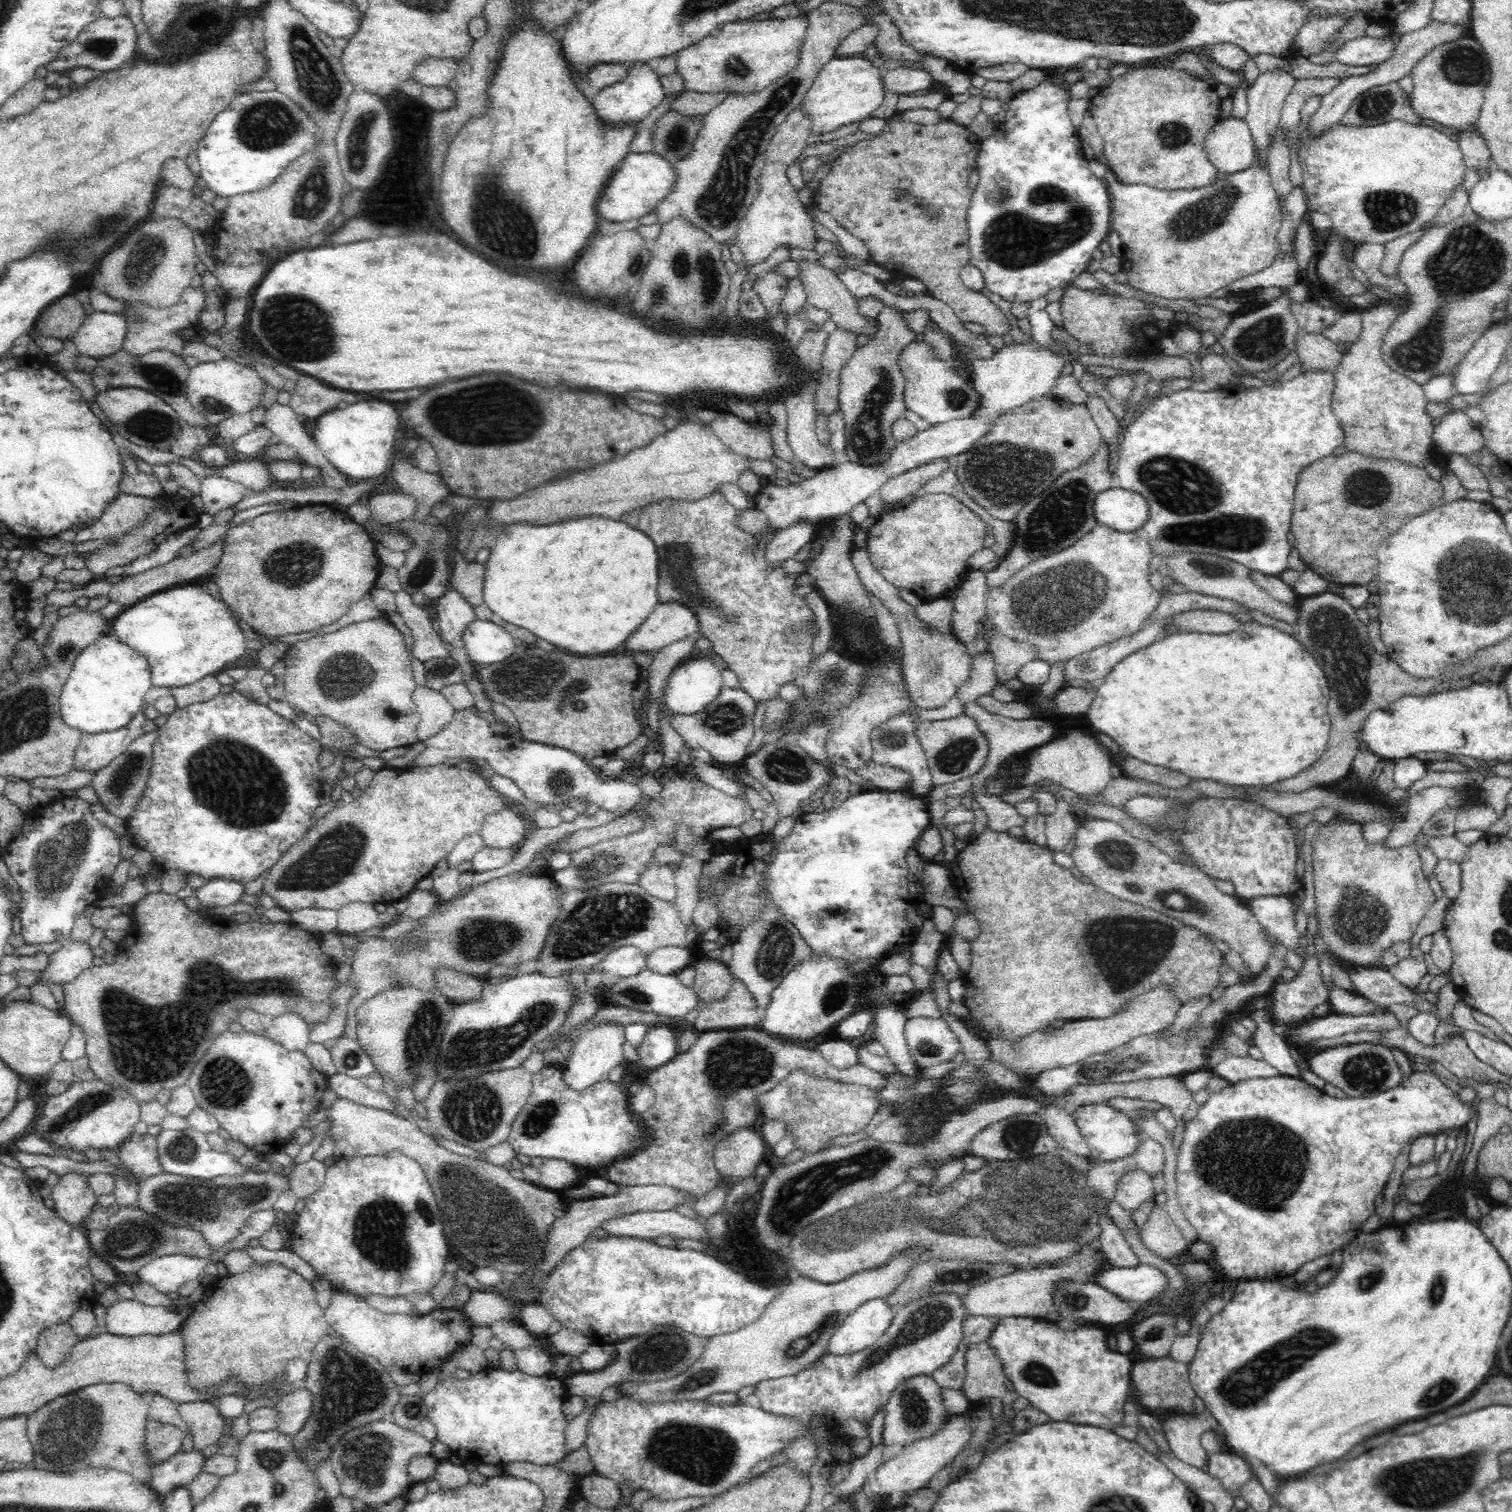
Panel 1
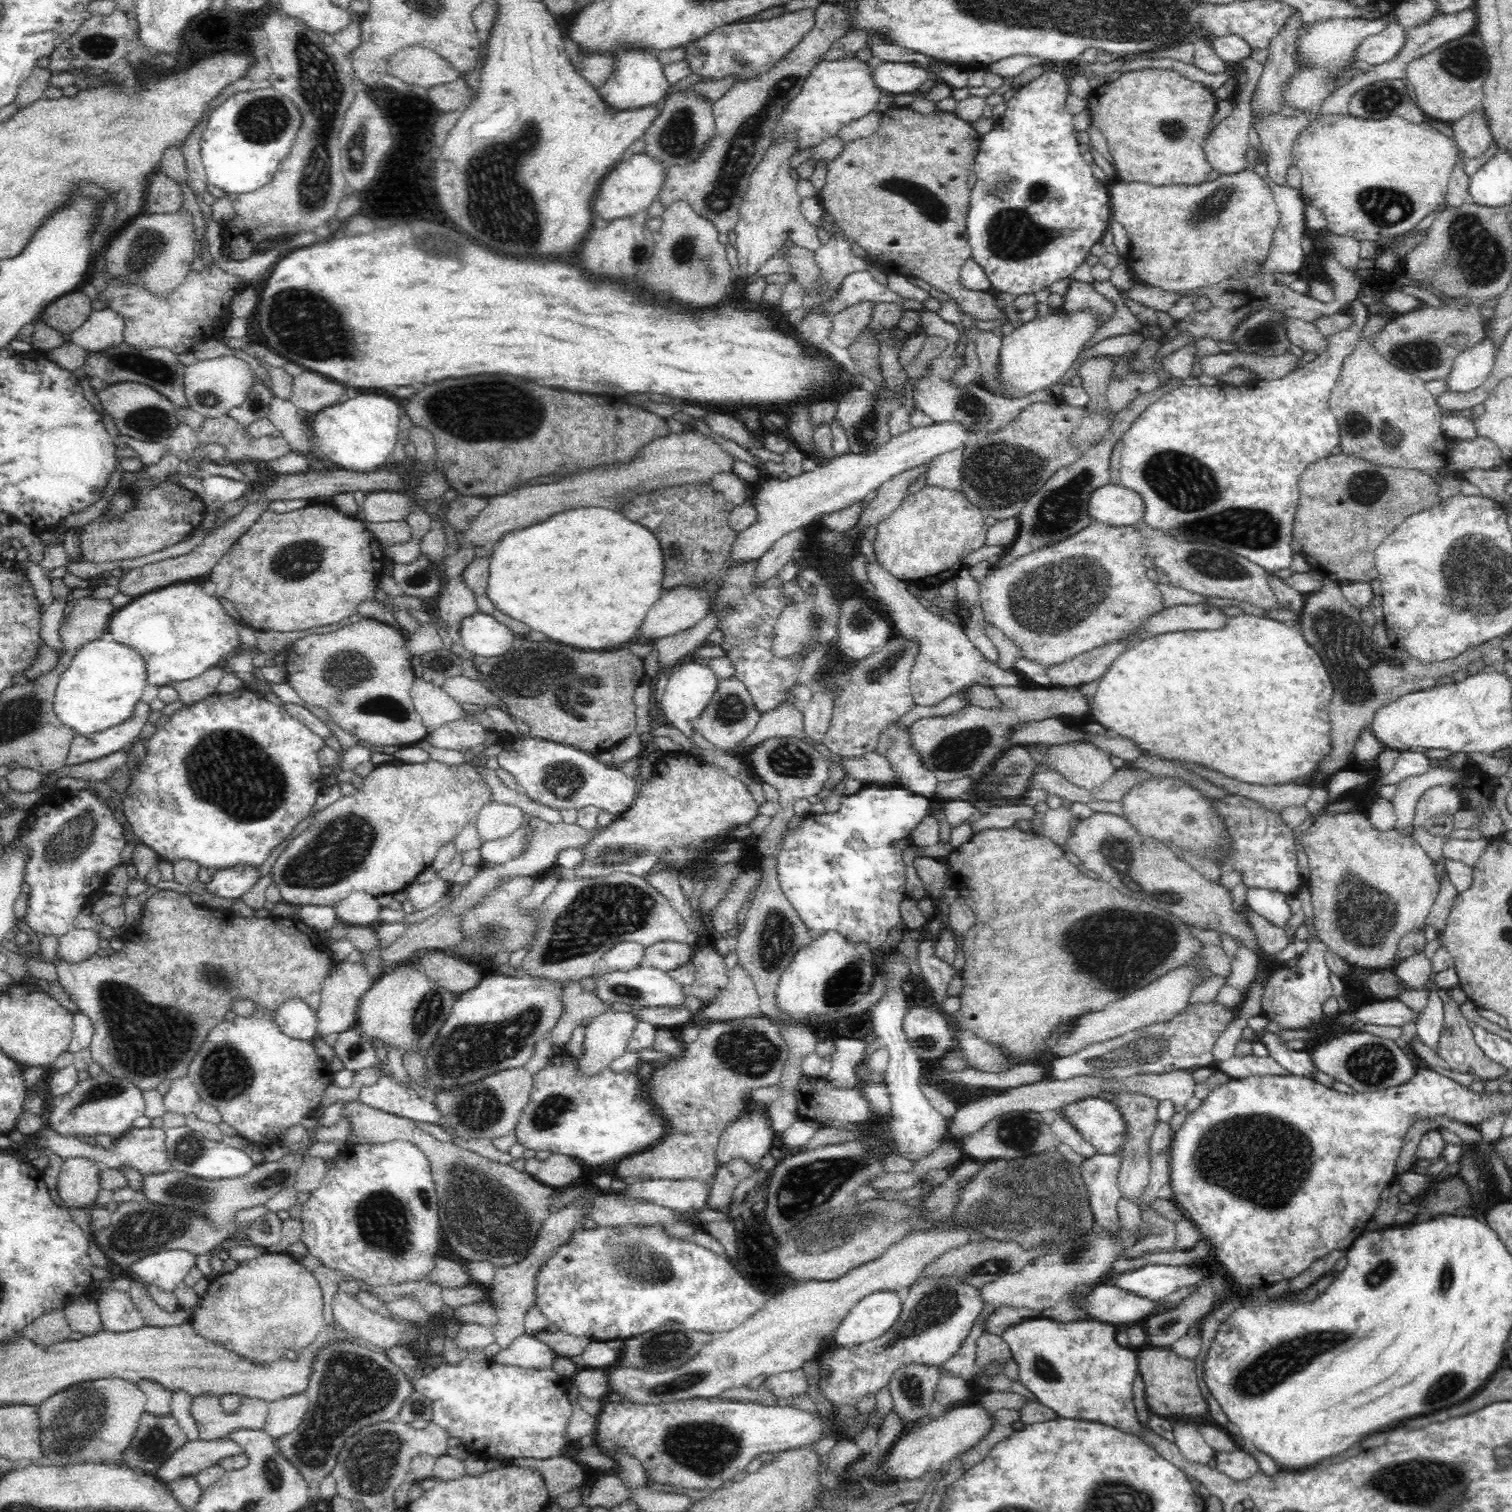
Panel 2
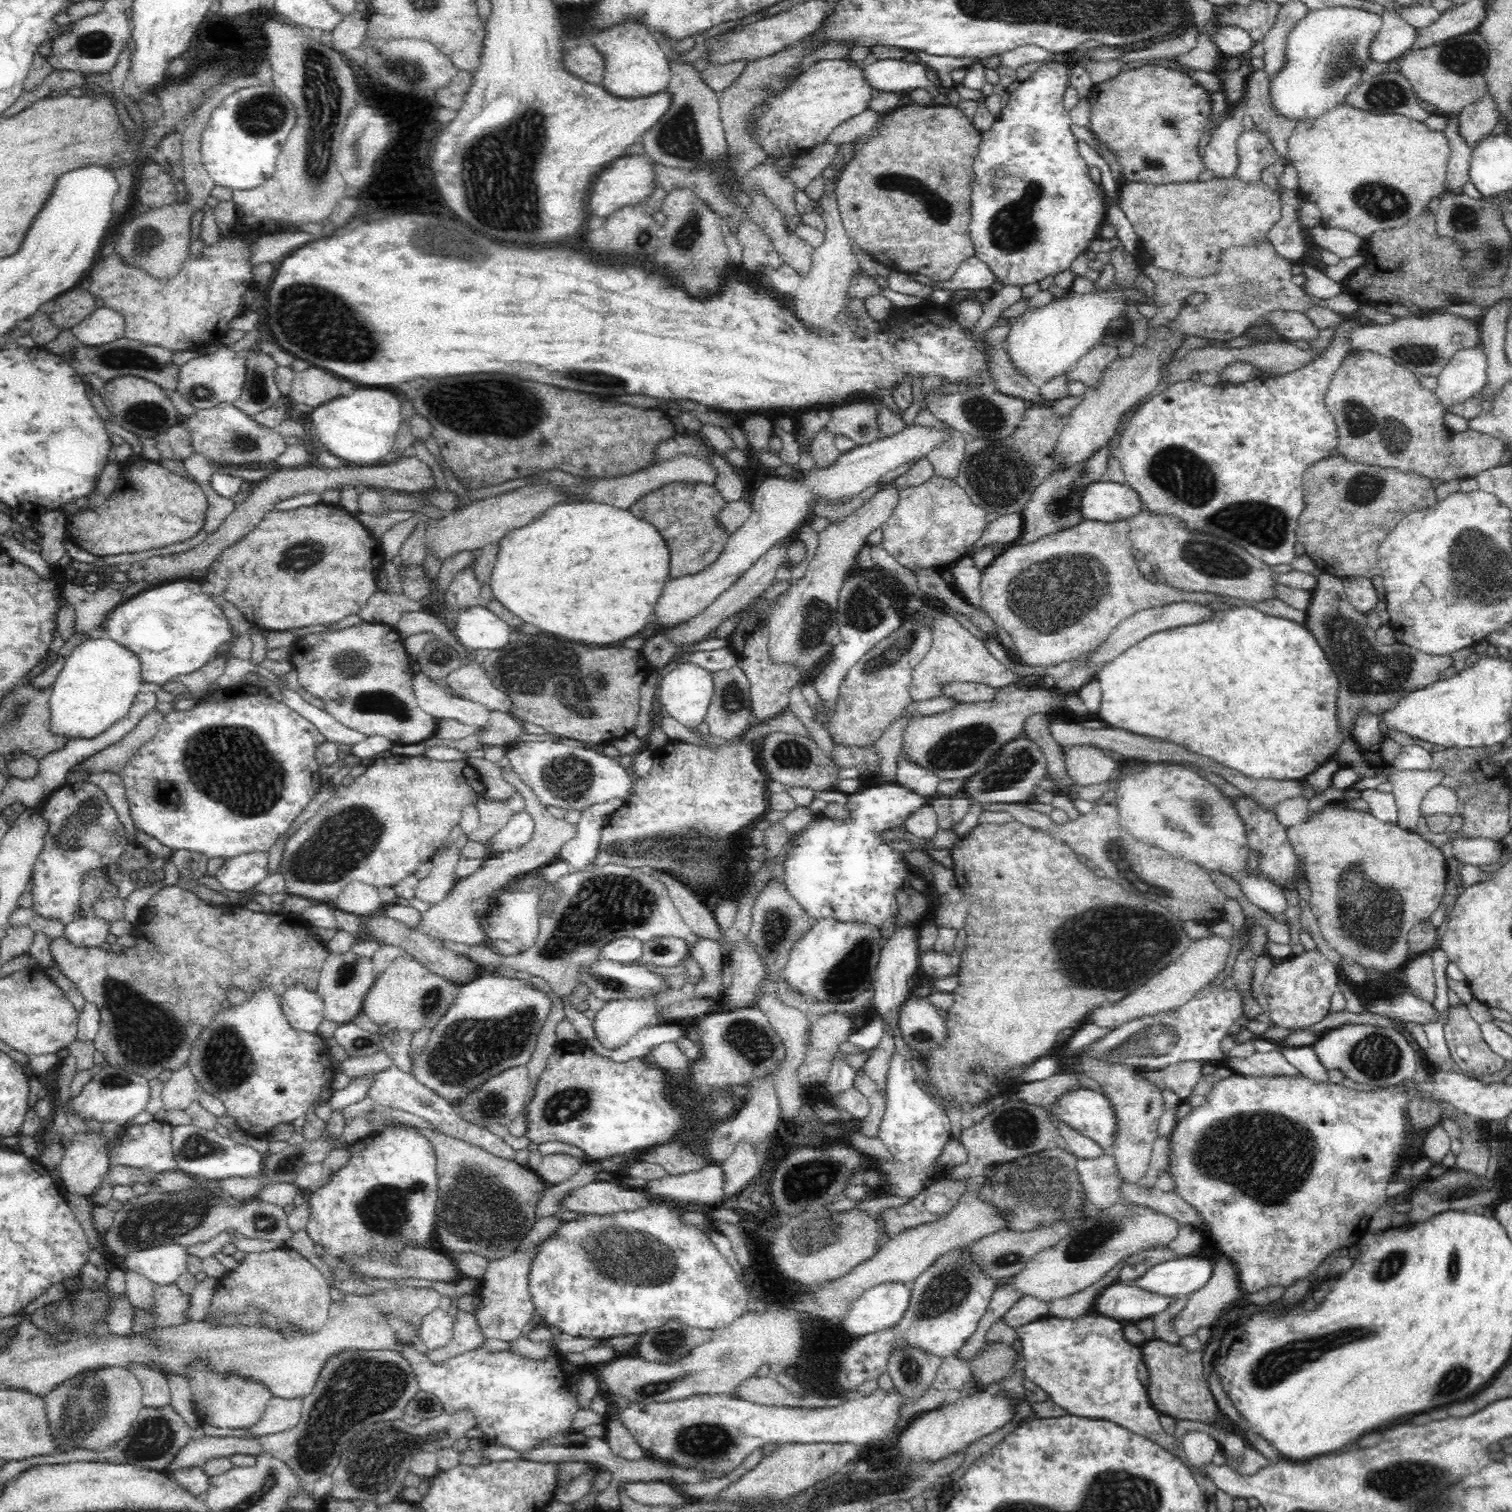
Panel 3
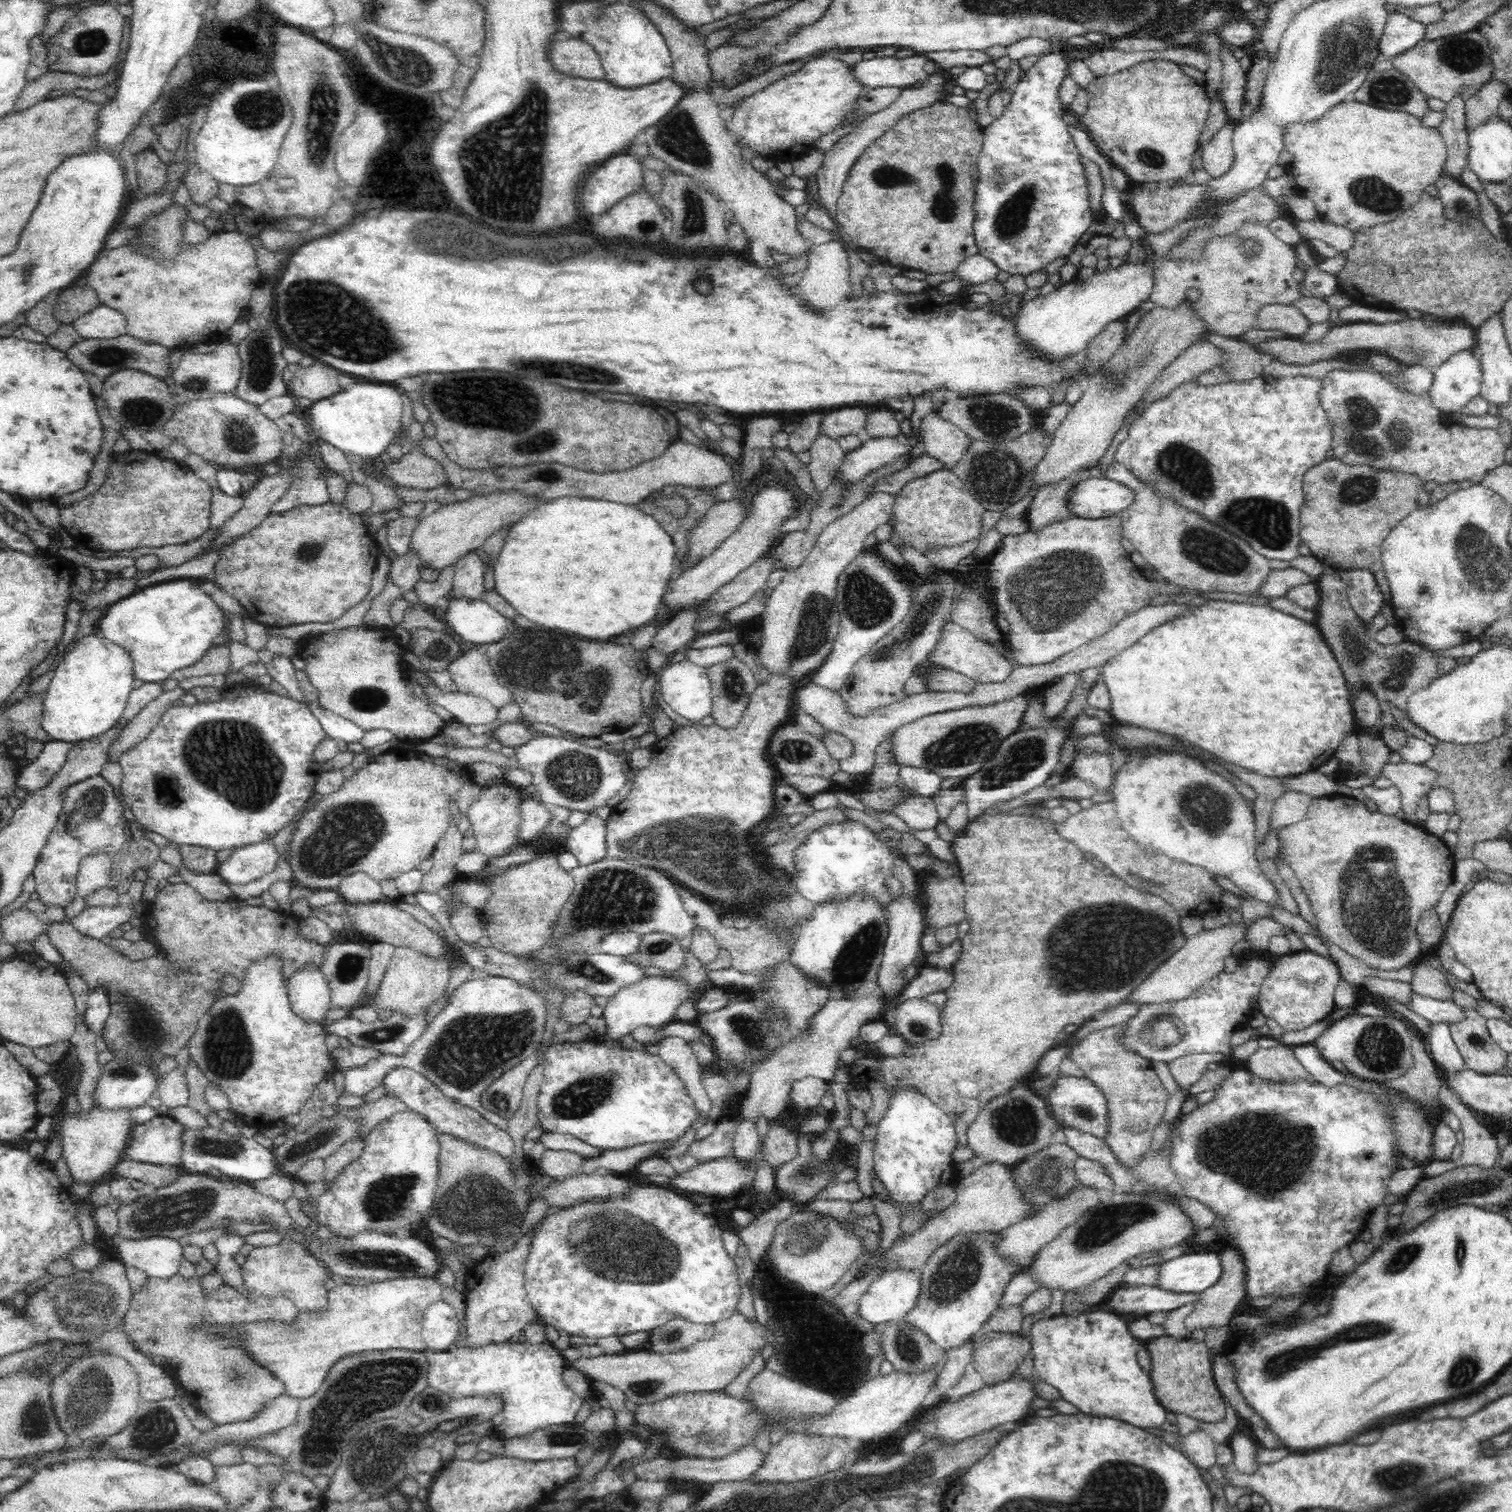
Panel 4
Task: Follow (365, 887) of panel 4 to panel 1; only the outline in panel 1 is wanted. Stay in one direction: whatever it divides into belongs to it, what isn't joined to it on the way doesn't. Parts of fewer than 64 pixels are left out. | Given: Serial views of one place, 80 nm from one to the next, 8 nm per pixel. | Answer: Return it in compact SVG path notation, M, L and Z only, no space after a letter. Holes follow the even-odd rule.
M352 900L337 908L336 932L346 935L361 934L364 930L380 925L374 904Z

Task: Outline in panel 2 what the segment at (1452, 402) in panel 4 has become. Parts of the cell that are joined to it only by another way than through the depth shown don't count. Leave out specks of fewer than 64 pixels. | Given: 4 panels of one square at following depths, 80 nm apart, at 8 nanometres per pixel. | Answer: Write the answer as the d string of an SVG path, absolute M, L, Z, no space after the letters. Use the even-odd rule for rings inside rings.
M1487 337L1455 355L1451 371L1445 376L1445 392L1462 394L1478 388L1490 376L1496 352Z

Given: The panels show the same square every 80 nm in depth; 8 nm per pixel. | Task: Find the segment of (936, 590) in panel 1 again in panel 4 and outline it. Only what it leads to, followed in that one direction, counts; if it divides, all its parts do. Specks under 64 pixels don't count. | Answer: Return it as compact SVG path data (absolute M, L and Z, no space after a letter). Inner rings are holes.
M938 469L904 483L894 497L896 522L891 525L902 535L904 543L912 543L920 553L926 554L932 548L950 548L977 539L984 511L984 506L966 491L952 469Z

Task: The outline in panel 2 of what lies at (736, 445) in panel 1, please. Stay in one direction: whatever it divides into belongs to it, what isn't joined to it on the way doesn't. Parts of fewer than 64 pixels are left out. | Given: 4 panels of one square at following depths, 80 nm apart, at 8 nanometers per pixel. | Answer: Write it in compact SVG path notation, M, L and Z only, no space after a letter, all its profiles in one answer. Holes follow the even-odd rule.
M707 413L702 420L706 421L708 427L712 431L722 434L726 439L730 439L739 446L742 446L748 450L748 448L762 448L763 442L757 442L755 436L750 434L744 427L744 424L734 420L730 415L723 413Z

